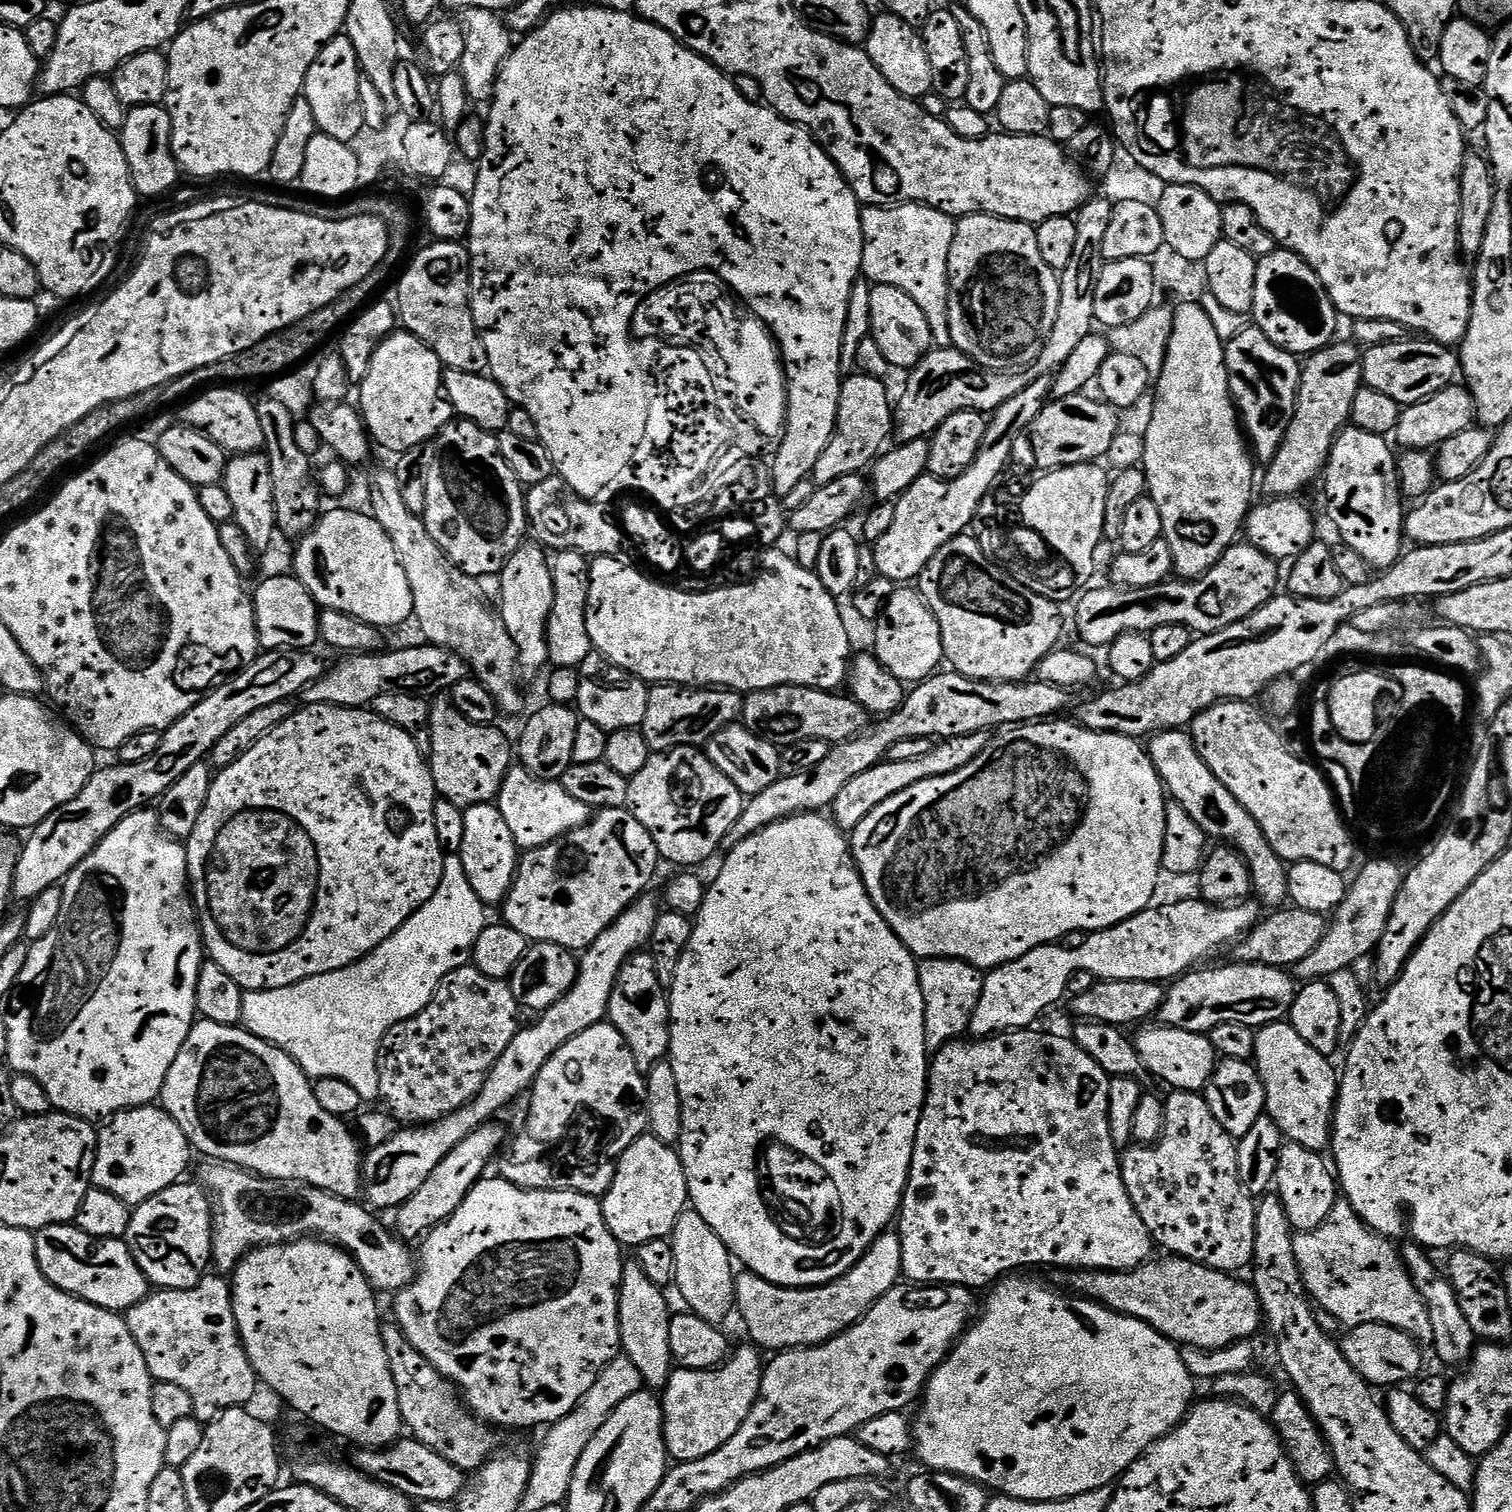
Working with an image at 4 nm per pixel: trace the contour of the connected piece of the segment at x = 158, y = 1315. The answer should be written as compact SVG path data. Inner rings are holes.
M208 1274L198 1282L198 1286L186 1290L156 1290L142 1302L129 1308L126 1313L128 1329L134 1334L134 1342L146 1358L153 1381L174 1382L181 1390L187 1390L194 1402L193 1416L201 1422L218 1419L226 1410L251 1405L256 1396L258 1377L234 1318L232 1305L232 1285L223 1275Z

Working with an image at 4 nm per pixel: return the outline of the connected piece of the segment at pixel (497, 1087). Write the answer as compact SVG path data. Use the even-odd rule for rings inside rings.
M645 894L639 900L635 900L589 948L583 949L582 955L578 960L576 982L571 991L565 994L554 1006L550 1006L545 1012L539 1013L533 1019L536 1021L529 1028L528 1025L521 1027L520 1032L514 1038L514 1042L510 1042L510 1046L506 1046L506 1054L502 1054L502 1058L498 1058L498 1062L490 1070L482 1090L469 1104L454 1110L454 1114L450 1114L441 1120L436 1120L433 1124L403 1127L391 1139L387 1140L385 1144L375 1145L369 1151L372 1152L369 1156L367 1153L362 1162L362 1192L365 1197L368 1195L369 1201L367 1200L367 1203L373 1209L389 1208L389 1210L395 1210L401 1204L405 1204L411 1196L418 1194L418 1190L426 1182L426 1178L430 1178L430 1174L434 1174L434 1170L442 1162L442 1158L446 1158L446 1154L453 1152L458 1146L458 1142L462 1142L467 1138L475 1128L480 1128L482 1125L489 1123L493 1118L499 1117L496 1115L511 1100L518 1099L523 1092L525 1095L532 1085L536 1083L542 1066L546 1066L546 1062L550 1062L550 1058L554 1058L554 1054L558 1054L558 1050L562 1050L562 1046L566 1046L566 1042L570 1042L570 1038L578 1038L578 1034L582 1034L582 1030L590 1030L590 1026L605 1023L608 1007L610 1006L610 998L614 994L614 986L618 982L618 974L622 970L622 966L631 956L637 955L643 949L640 948L643 944L645 947L651 941L656 923L660 921L662 915L661 905L659 903L656 905L650 897L651 895Z

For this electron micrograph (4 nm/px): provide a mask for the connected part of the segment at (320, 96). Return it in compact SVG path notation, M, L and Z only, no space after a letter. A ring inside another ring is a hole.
M338 35L320 48L318 58L314 58L304 79L302 98L310 102L314 122L323 135L352 142L359 132L365 131L362 99L358 90L361 77L358 54L354 54L354 42L350 42L348 36Z

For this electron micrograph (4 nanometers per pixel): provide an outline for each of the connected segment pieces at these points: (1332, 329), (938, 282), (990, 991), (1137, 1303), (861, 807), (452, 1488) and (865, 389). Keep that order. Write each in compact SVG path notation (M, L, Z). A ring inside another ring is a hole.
M1287 250L1259 257L1250 316L1270 342L1297 358L1307 358L1337 339L1338 313L1324 283L1301 256Z
M926 204L868 206L861 211L860 217L862 218L862 238L864 239L864 245L862 246L862 266L860 267L863 279L871 282L873 285L885 284L886 286L894 286L898 290L910 294L910 298L914 298L914 302L918 302L918 307L922 309L922 314L926 314L926 322L930 322L933 341L940 346L951 345L952 334L948 325L948 263L950 262L950 246L954 242L956 220L945 214L945 212L940 212L936 208L929 208Z
M1203 898L1196 900L1180 900L1177 904L1160 904L1149 906L1144 911L1134 914L1121 924L1104 928L1101 932L1089 932L1086 942L1078 950L1066 950L1063 943L1043 944L1022 958L1011 960L991 969L984 976L982 994L978 998L978 1006L974 1010L974 1018L970 1022L968 1032L976 1038L998 1036L1001 1032L1019 1032L1033 1027L1032 1024L1047 1008L1052 1008L1063 996L1069 995L1070 982L1083 972L1102 980L1154 980L1157 982L1172 982L1191 972L1197 966L1203 965L1207 956L1216 956L1223 948L1231 949L1240 943L1262 919L1261 905L1255 899L1249 898L1231 906L1213 906Z
M1179 1256L1164 1259L1168 1260L1145 1262L1131 1272L1096 1272L1088 1284L1087 1295L1113 1312L1146 1322L1180 1346L1213 1352L1255 1337L1255 1332L1262 1328L1262 1313L1251 1283L1243 1284L1235 1275Z
M987 732L958 735L954 738L940 740L933 745L930 754L923 755L922 758L914 758L910 762L894 762L885 759L870 770L866 770L866 774L858 774L858 778L854 778L850 782L850 786L846 786L846 790L842 790L842 794L838 794L838 798L830 809L831 815L841 832L851 834L860 825L862 818L866 818L866 814L878 810L878 806L882 806L882 802L886 802L886 798L894 798L894 794L902 794L902 790L910 790L910 786L914 786L918 782L926 782L930 778L942 778L946 774L954 773L958 769L970 765L990 746L990 739L992 739L991 735Z
M401 1438L395 1444L386 1448L367 1448L354 1459L355 1467L367 1474L371 1480L377 1480L406 1494L414 1502L442 1502L452 1504L465 1491L465 1473L458 1466L446 1462L442 1454L430 1450L422 1441L415 1438Z
M863 374L843 377L838 394L836 429L826 450L822 450L822 458L818 458L810 477L818 486L871 469L885 451L889 443L887 440L891 441L894 436L894 400L888 397L886 385L884 380Z

